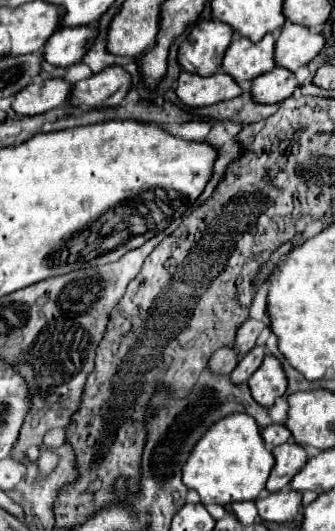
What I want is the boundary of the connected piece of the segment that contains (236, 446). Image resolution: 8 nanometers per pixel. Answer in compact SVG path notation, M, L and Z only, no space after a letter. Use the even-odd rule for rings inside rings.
M229 415L229 419L221 419L217 427L211 427L209 433L199 439L185 463L183 483L199 493L203 505L255 501L265 491L265 483L273 467L273 453L265 447L255 419L249 415Z

